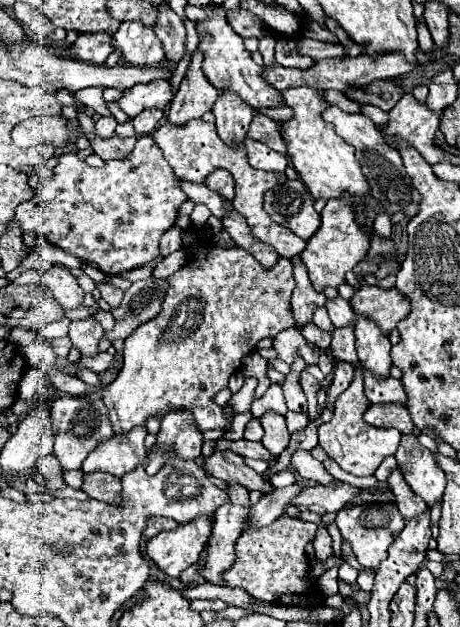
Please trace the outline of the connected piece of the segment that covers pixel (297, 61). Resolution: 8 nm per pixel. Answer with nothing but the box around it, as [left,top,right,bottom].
[276,39,314,69]

